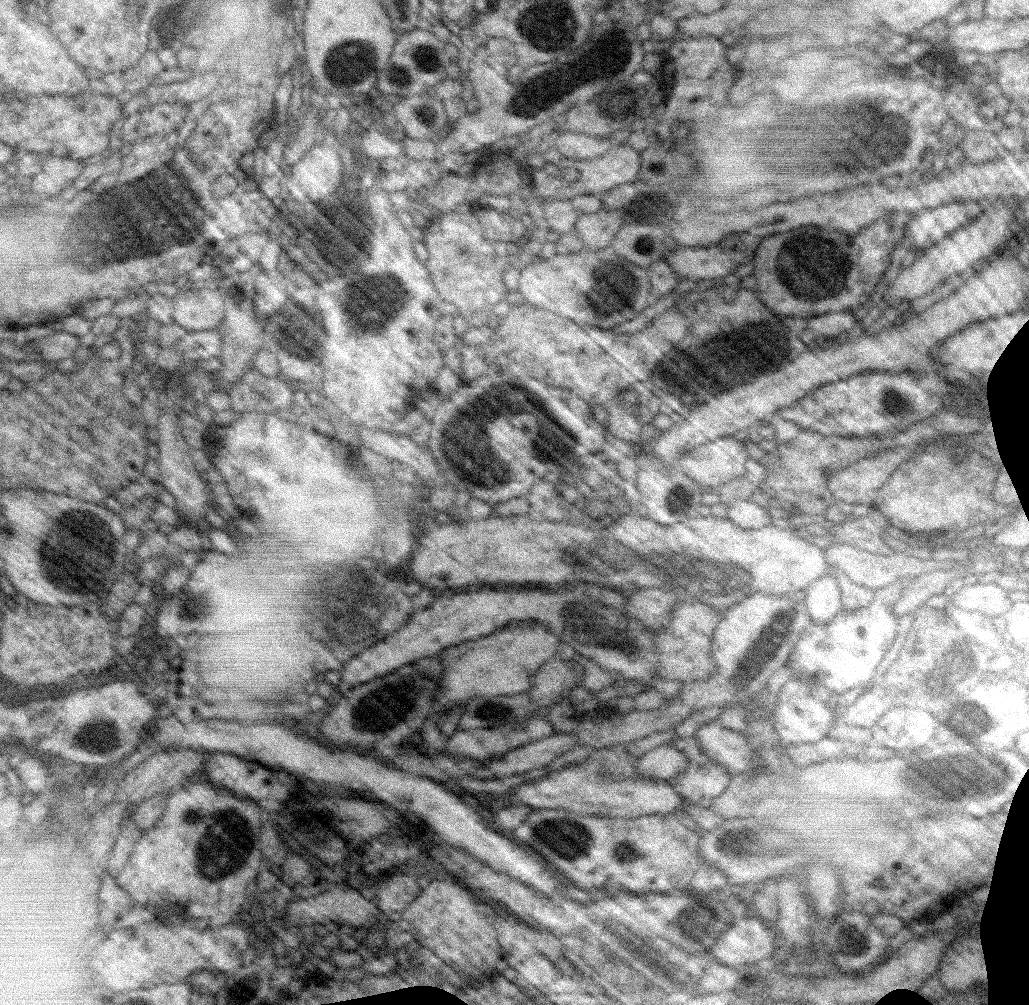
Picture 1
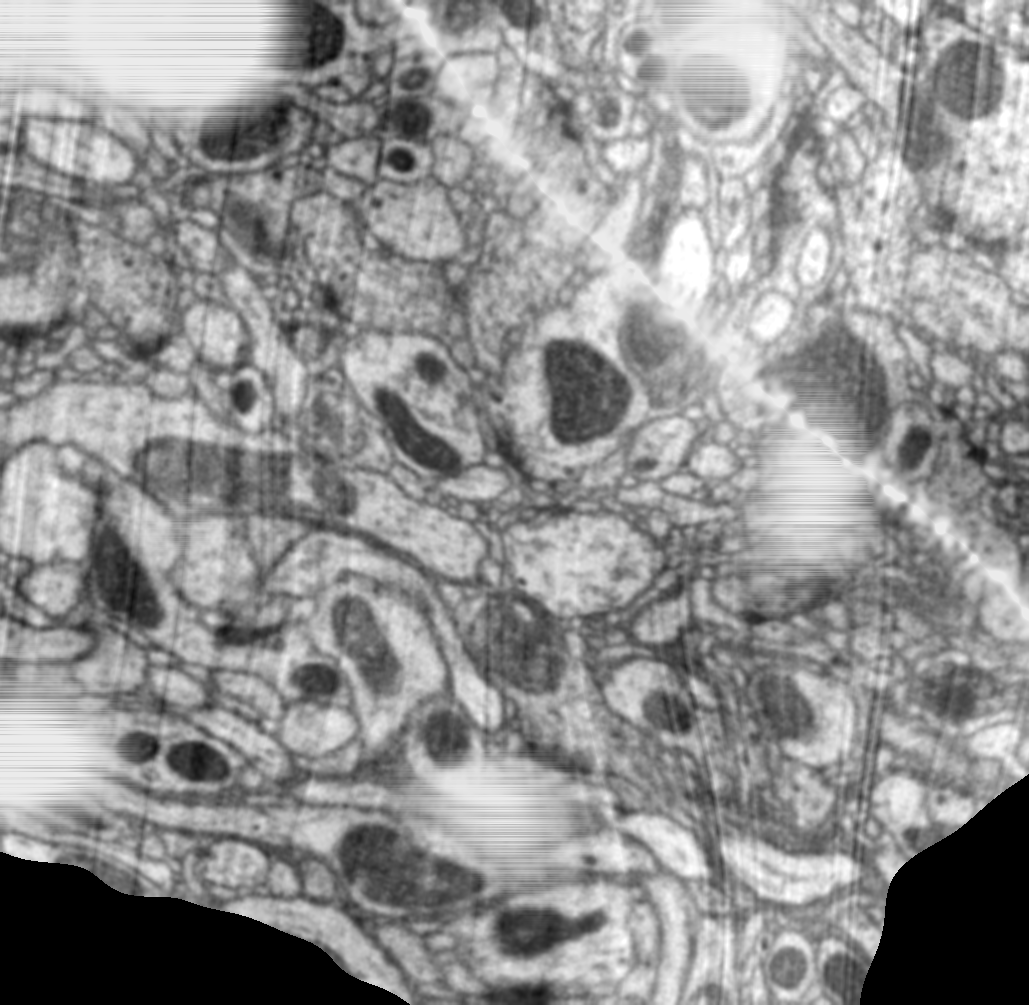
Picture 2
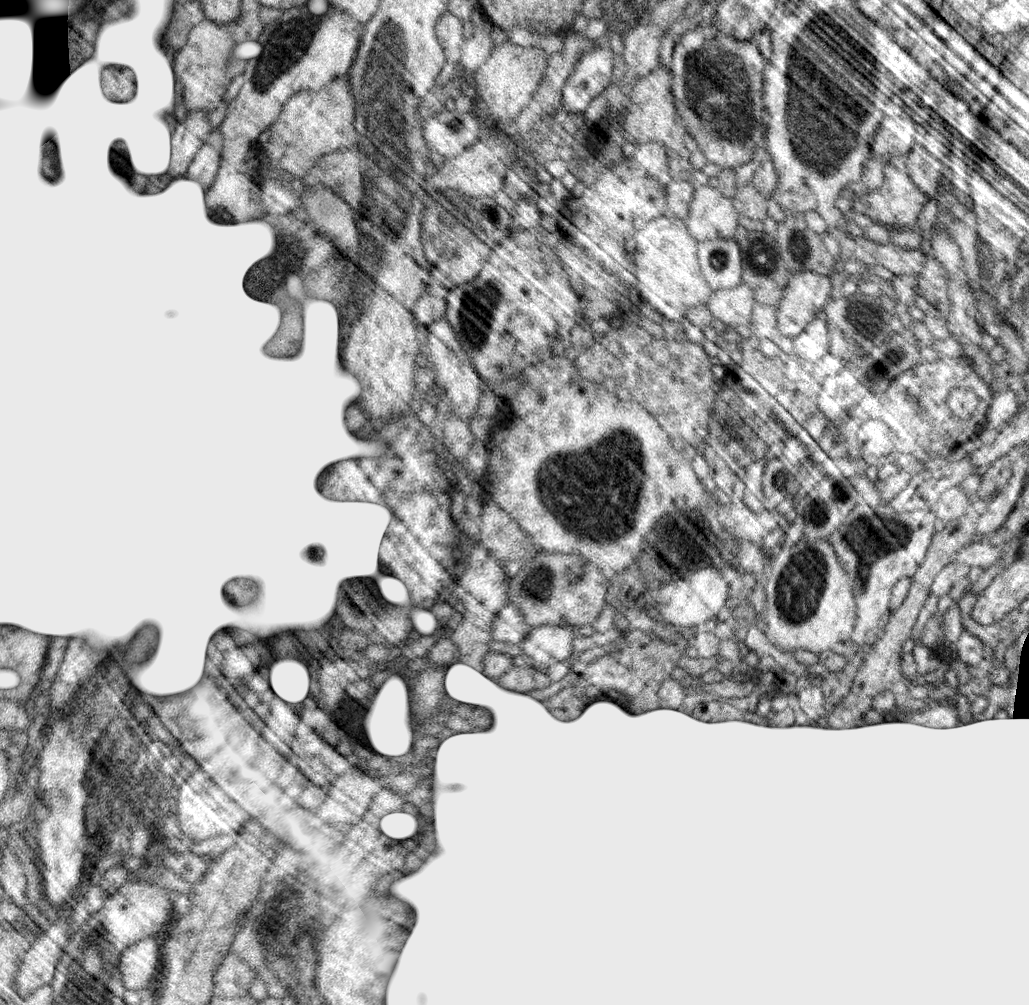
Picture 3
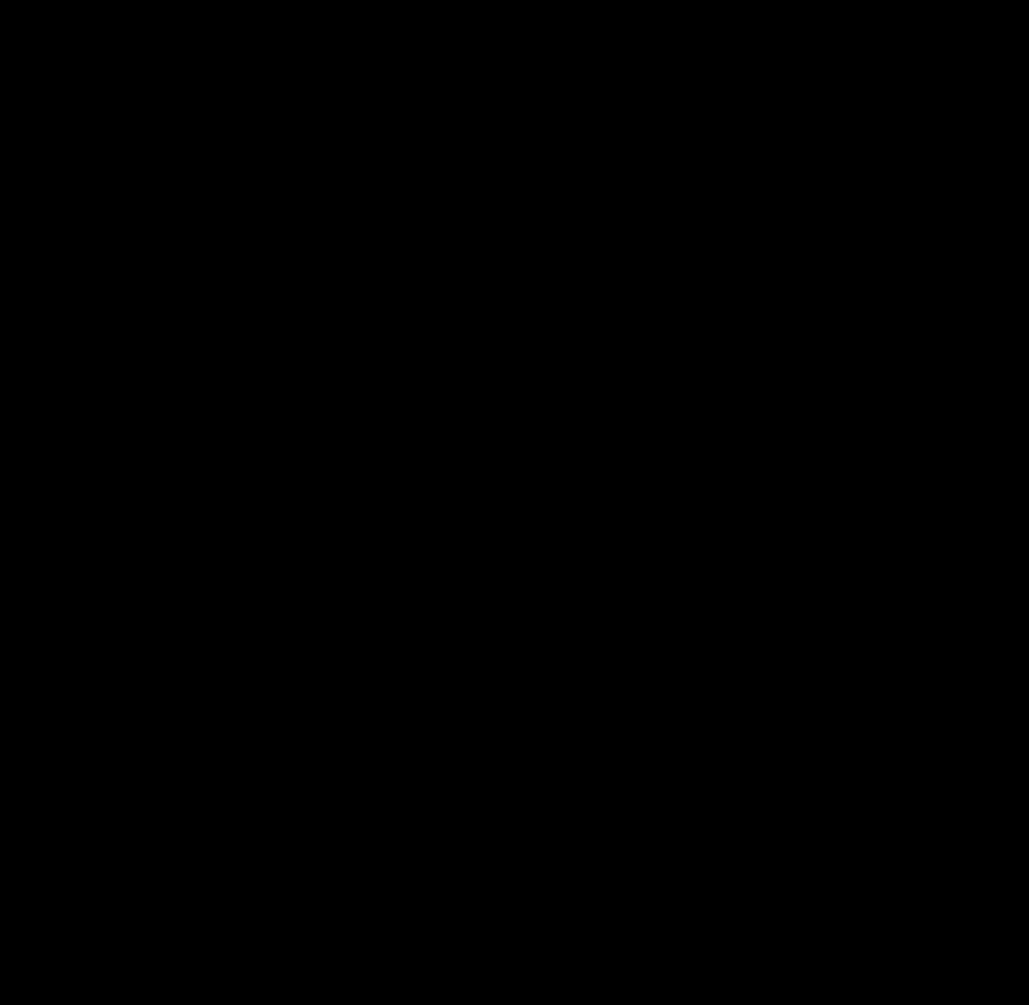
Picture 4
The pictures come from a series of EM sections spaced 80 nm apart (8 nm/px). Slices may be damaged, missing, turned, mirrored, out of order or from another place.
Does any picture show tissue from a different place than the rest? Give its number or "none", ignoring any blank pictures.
none

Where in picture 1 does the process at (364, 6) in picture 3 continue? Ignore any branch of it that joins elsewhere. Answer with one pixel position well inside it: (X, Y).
(843, 654)

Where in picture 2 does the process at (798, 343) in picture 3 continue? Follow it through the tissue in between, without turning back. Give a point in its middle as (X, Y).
(482, 68)

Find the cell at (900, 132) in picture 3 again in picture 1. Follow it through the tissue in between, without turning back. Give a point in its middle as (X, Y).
(795, 78)

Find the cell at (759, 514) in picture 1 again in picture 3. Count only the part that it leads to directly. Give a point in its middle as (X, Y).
(449, 36)

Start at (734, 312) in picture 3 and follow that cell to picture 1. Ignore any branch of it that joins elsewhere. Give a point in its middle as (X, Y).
(597, 231)

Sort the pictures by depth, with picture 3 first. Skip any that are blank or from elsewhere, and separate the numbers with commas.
3, 2, 1

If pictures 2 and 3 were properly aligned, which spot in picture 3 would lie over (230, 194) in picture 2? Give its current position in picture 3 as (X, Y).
(651, 85)

